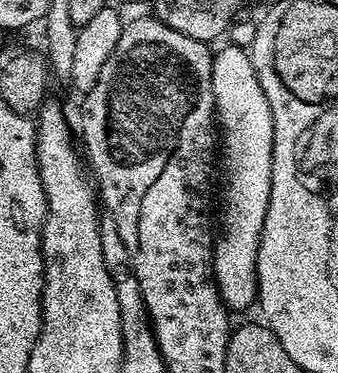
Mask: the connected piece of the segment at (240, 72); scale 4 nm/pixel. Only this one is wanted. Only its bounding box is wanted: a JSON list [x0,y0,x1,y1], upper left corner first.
[212,47,274,312]

